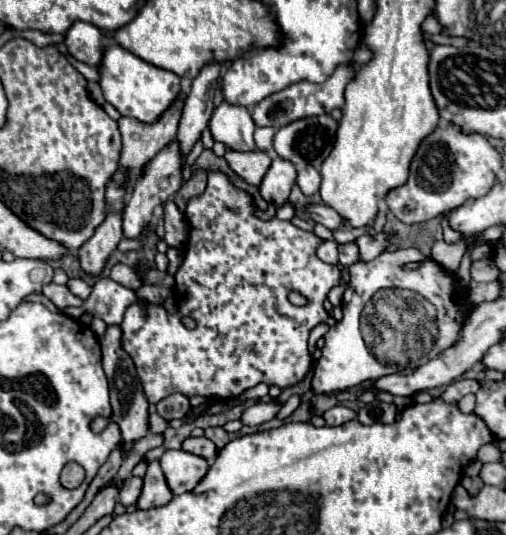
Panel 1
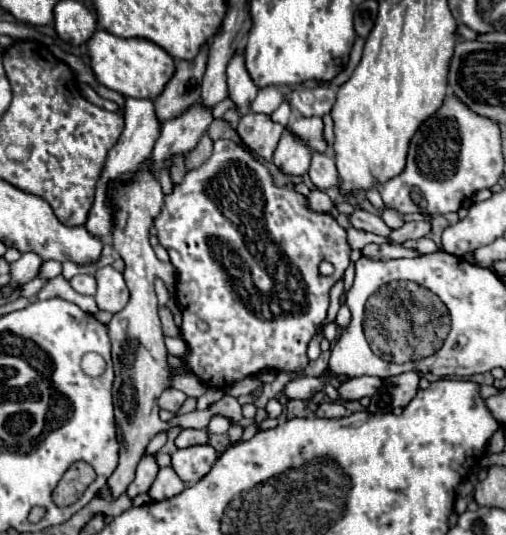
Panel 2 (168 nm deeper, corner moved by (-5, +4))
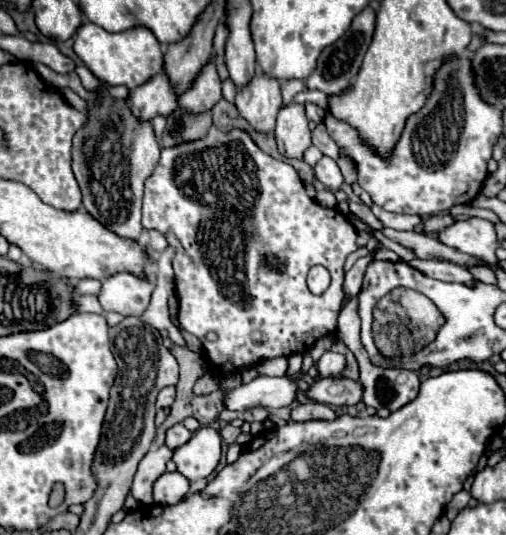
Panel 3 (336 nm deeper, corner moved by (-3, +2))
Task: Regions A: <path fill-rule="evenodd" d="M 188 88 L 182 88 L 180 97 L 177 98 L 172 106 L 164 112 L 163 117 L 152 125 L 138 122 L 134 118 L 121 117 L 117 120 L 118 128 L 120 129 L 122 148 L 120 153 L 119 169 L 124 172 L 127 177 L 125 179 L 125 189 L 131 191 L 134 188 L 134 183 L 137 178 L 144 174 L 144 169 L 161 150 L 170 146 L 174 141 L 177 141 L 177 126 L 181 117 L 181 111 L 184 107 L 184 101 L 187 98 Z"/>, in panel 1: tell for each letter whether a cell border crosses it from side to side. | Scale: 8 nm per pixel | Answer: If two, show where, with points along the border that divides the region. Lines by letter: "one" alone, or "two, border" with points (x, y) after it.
A: one

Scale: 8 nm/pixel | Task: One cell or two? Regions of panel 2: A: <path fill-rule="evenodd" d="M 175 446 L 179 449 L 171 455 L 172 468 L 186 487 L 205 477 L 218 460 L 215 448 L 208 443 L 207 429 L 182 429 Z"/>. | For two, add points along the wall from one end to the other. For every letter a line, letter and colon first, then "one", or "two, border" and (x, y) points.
A: two, border (207, 443), (189, 445), (179, 449)

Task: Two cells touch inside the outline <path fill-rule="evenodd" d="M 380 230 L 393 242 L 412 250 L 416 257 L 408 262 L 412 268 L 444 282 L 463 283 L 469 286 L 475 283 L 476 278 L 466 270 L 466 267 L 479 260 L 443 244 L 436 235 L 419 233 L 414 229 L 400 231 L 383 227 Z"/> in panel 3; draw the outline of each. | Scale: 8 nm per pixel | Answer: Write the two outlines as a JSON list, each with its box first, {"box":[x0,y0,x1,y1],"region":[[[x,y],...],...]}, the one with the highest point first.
[{"box":[380,227,479,267],"region":[[[383,227],[380,229],[382,234],[401,244],[405,248],[410,248],[417,258],[444,260],[467,267],[479,261],[471,255],[462,254],[454,248],[443,244],[436,235],[416,232],[416,230],[400,231],[394,228]]]},{"box":[408,257,476,286],"region":[[[416,257],[415,259],[409,260],[408,263],[412,268],[416,268],[416,270],[436,280],[463,283],[469,286],[475,283],[476,278],[466,270],[466,267],[458,266],[451,262]]]}]

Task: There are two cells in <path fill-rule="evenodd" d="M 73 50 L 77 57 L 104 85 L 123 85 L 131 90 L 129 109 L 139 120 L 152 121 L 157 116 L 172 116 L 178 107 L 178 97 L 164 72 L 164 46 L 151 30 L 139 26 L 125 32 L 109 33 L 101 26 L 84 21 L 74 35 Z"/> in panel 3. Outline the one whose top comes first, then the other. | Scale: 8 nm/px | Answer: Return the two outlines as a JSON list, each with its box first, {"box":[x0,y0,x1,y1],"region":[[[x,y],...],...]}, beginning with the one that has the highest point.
[{"box":[73,20,164,91],"region":[[[85,20],[74,35],[74,41],[73,50],[77,57],[108,87],[123,85],[133,91],[156,76],[156,73],[164,72],[164,46],[160,45],[151,30],[143,26],[109,33],[101,26]]]},{"box":[128,72,178,121],"region":[[[166,72],[156,73],[131,91],[128,97],[129,109],[142,121],[152,121],[157,116],[167,119],[178,107],[178,97]]]}]

